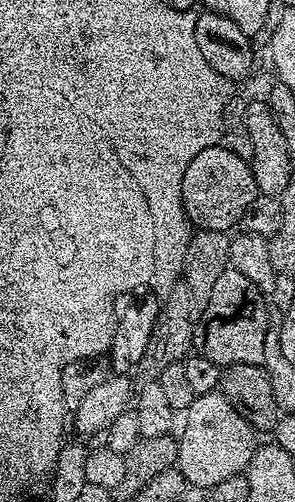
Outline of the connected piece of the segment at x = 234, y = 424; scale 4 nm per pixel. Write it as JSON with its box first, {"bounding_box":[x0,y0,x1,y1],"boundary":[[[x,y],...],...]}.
{"bounding_box":[177,390,255,486],"boundary":[[[210,390],[192,397],[189,409],[185,412],[185,429],[179,432],[177,445],[177,464],[189,484],[212,486],[248,469],[253,462],[255,443],[253,444],[253,428],[248,415],[224,391]]]}

